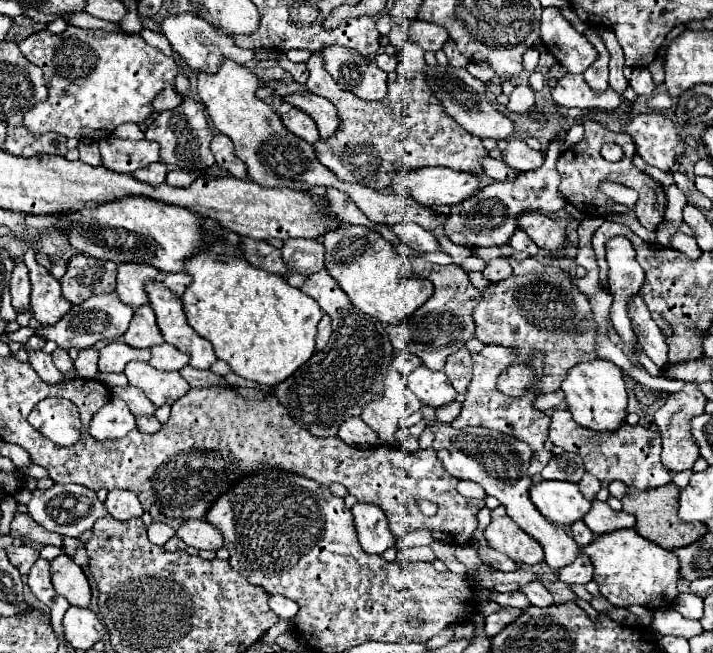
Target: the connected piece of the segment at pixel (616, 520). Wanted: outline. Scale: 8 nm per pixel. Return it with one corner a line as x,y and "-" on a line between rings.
593,501
593,507
583,517
583,521
595,535
605,535
605,533
611,533
611,531
635,527
635,517
631,513
613,511
603,501

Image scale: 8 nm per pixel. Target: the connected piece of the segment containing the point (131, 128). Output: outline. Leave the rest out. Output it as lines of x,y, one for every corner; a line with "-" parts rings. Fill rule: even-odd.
125,123
121,127
117,127
117,131
113,133
119,139
143,139
143,131
139,129
137,123

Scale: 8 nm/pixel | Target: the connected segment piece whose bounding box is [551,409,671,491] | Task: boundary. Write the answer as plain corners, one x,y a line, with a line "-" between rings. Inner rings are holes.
555,409
551,417
551,439
553,445
563,451
573,451
581,455
587,473
595,475
603,487
609,487
611,481
623,481
635,489
653,489
667,485
671,481
669,471
661,463
661,435
641,425
621,423
617,431
593,431
577,425
567,409

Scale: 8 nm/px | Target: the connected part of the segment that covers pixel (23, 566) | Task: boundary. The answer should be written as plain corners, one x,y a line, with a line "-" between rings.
11,545
11,547
7,547
7,557
19,569
21,575
27,575
29,569
33,567
33,563
39,559
39,551
31,549
27,545
23,545
23,547

